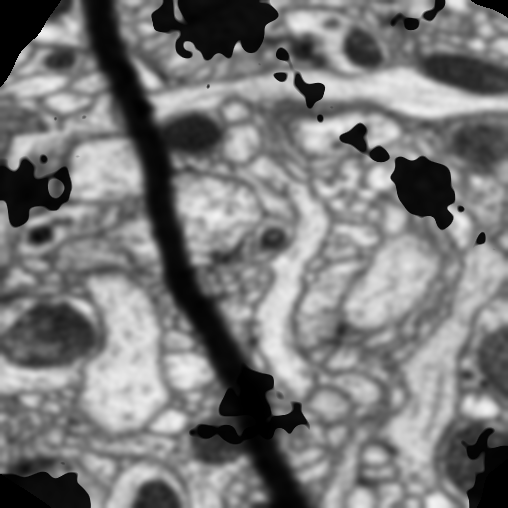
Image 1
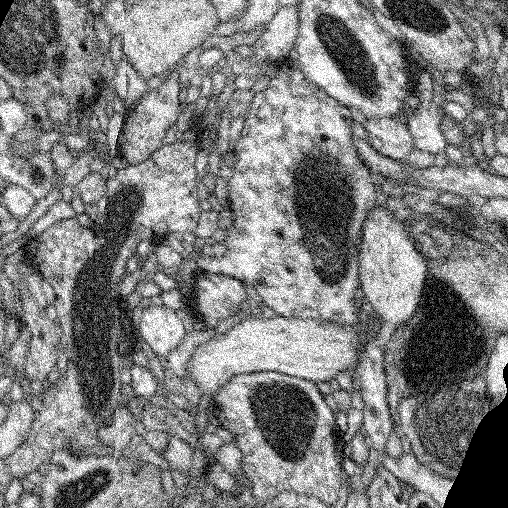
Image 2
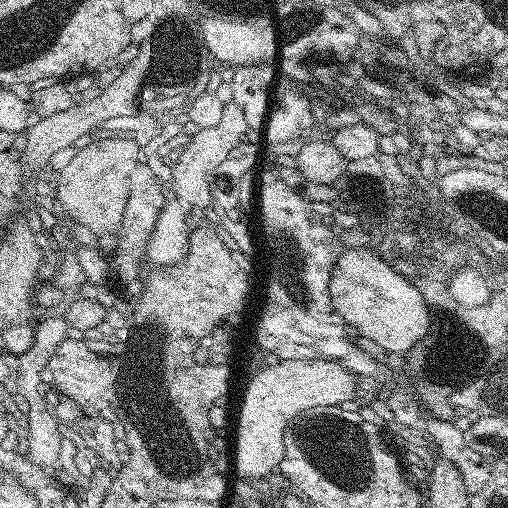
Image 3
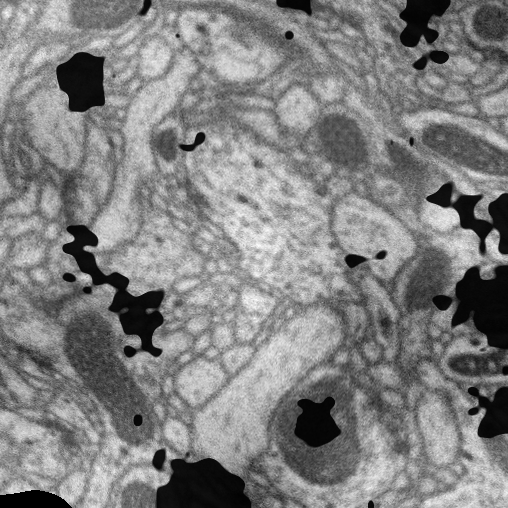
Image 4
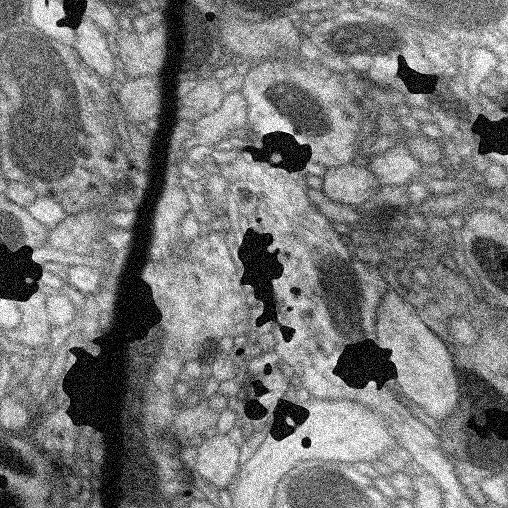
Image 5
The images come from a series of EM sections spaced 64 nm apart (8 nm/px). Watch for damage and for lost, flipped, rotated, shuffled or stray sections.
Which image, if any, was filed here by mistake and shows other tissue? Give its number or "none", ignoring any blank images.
none

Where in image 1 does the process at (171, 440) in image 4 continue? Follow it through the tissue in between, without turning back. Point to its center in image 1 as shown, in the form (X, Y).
(170, 421)

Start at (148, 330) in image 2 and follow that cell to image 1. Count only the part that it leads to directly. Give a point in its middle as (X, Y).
(189, 373)

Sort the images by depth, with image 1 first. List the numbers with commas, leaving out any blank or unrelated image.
1, 4, 3, 5, 2

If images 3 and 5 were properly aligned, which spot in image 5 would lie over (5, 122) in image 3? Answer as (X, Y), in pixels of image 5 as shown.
(93, 63)

